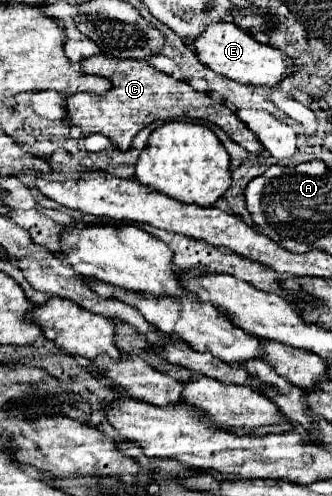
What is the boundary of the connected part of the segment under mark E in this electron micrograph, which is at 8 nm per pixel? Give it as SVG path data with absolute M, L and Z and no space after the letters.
M225 21L207 25L205 31L199 37L195 37L191 47L193 47L197 59L205 67L209 67L215 73L225 75L233 81L239 81L239 83L275 87L283 77L287 77L291 73L291 65L293 65L293 61L283 51L255 41L251 33L239 29L235 23L225 23Z

